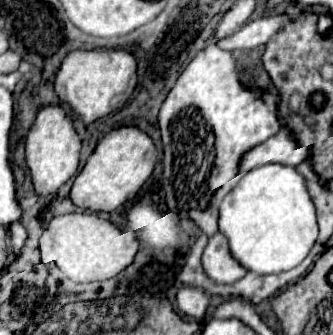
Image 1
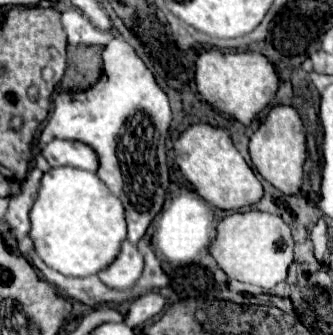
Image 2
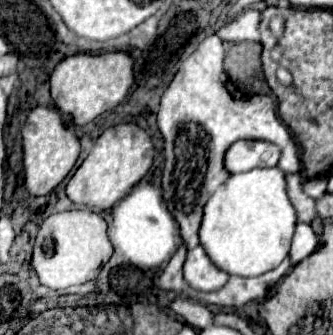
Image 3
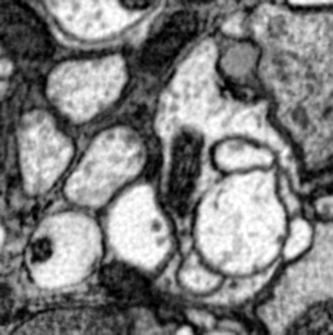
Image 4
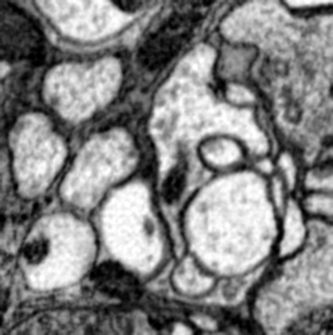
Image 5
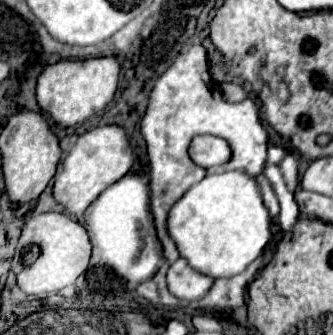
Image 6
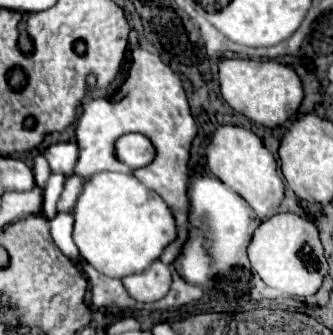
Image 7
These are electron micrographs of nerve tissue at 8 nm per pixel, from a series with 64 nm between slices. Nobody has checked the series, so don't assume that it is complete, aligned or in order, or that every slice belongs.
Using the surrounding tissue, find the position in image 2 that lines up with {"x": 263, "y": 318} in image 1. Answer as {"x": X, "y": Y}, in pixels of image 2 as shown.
{"x": 75, "y": 320}

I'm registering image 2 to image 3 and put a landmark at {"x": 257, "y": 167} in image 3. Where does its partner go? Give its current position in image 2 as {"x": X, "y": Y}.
{"x": 75, "y": 167}

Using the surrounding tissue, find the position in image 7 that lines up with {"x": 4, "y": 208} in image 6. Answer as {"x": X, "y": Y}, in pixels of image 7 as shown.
{"x": 328, "y": 208}

